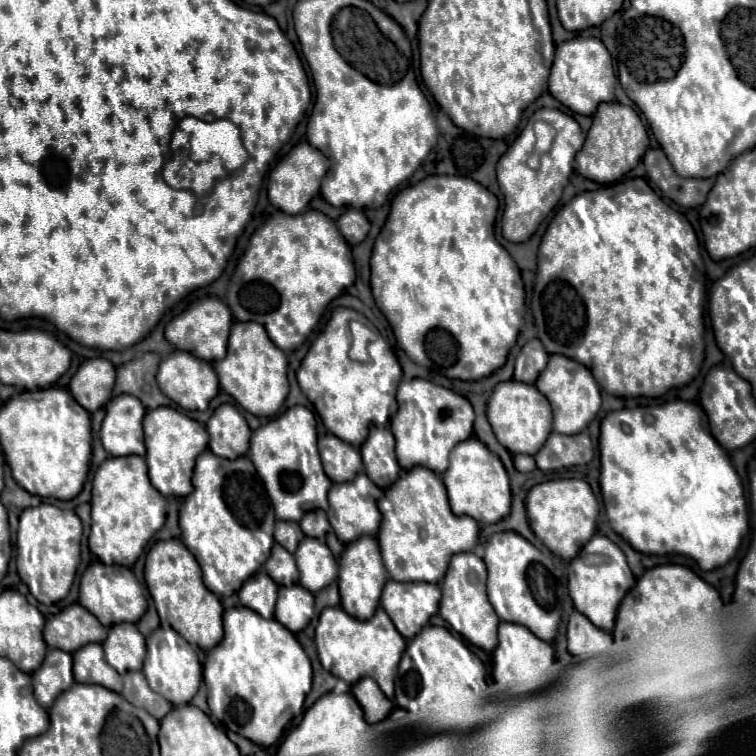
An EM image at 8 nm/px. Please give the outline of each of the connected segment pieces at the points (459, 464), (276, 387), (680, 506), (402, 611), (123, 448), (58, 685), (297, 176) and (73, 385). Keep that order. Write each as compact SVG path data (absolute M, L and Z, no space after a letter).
M470 437L464 443L458 443L450 455L450 467L442 475L442 481L448 491L450 509L454 515L470 515L480 525L498 523L510 513L510 483L508 473L498 459L480 439Z
M234 323L228 341L228 355L222 361L212 363L220 389L232 395L242 409L256 417L270 417L282 407L288 395L286 365L286 355L270 341L260 323Z
M674 399L650 407L610 411L600 425L600 489L610 527L640 553L690 555L700 569L726 565L748 531L748 511L738 473L702 425L702 407Z
M388 581L382 591L380 605L392 619L394 627L404 635L404 639L412 639L432 615L438 613L440 589L432 583L400 583Z
M134 395L112 397L106 405L100 439L111 456L144 455L142 417L146 407Z
M50 649L44 663L32 673L34 695L44 709L48 709L54 697L66 691L72 683L72 655L60 649Z
M300 141L268 175L268 199L270 203L290 215L302 213L308 209L312 197L320 191L320 179L326 173L326 157L312 147L308 141Z
M102 357L84 361L70 379L70 393L90 413L100 409L114 387L114 365Z

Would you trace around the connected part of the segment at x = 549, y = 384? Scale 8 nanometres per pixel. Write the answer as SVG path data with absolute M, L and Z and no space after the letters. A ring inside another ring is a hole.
M550 355L548 367L540 373L540 379L536 379L534 385L538 387L538 391L542 395L546 395L546 399L552 405L554 429L558 433L574 435L574 433L584 431L600 409L600 389L592 377L592 373L584 365L572 361L564 355Z

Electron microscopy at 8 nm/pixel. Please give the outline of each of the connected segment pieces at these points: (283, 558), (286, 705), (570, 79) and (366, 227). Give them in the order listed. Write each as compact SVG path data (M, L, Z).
M274 543L270 559L264 565L266 573L284 587L290 587L294 583L298 583L298 567L294 561L294 555L288 553L284 547L280 547L278 543Z
M234 607L224 613L224 637L208 651L204 663L204 683L208 689L208 705L214 721L226 729L250 739L256 745L268 747L278 741L286 723L303 712L304 699L312 687L312 666L296 635L276 619L264 619L248 607Z
M574 37L556 45L556 57L550 71L550 93L566 105L570 111L580 115L592 115L602 101L614 101L616 73L612 57L604 43L596 37Z
M356 209L344 211L336 219L336 225L350 245L358 245L360 241L364 241L364 237L370 231L370 221L366 219L366 215L362 211L356 211Z

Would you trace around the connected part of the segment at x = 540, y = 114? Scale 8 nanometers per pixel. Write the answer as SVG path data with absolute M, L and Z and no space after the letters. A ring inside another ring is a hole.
M538 109L508 151L496 165L498 183L506 199L502 215L502 235L508 241L528 241L546 215L556 207L568 179L574 172L573 163L584 144L585 134L578 122L558 109Z

